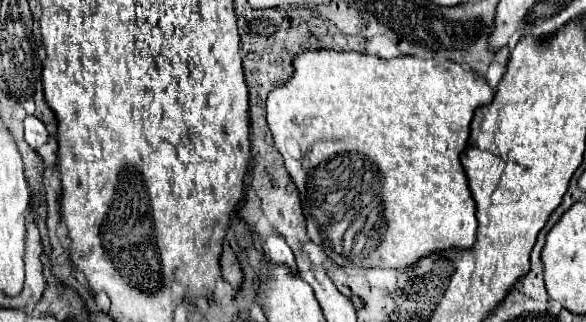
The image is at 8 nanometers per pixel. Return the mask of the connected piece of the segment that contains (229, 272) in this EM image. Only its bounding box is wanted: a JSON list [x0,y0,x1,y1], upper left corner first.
[220,240,242,288]

